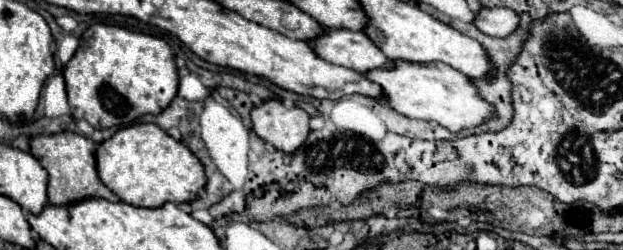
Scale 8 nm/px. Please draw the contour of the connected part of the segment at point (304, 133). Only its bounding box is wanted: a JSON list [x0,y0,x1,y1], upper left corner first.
[252,101,310,153]

